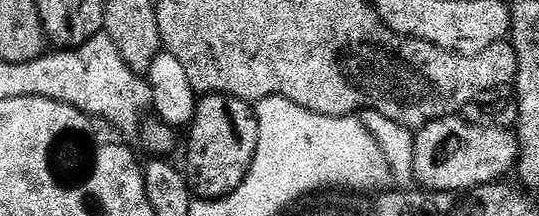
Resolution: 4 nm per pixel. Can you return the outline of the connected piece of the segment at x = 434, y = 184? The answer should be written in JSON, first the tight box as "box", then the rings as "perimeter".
{"box":[415,115,519,195],"perimeter":[[[463,115],[429,121],[415,133],[415,181],[425,189],[444,189],[447,193],[458,195],[478,185],[493,185],[502,182],[503,176],[516,168],[518,159],[519,138],[512,130],[510,133],[495,125],[478,125],[475,121],[466,121]]]}

